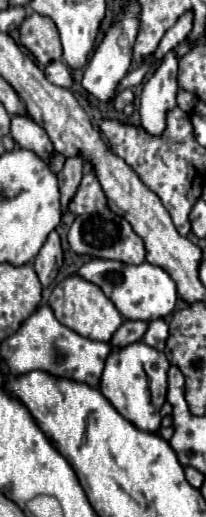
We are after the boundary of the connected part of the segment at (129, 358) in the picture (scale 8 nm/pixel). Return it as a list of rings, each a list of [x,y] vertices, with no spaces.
[[[142,341],[130,343],[122,349],[112,349],[112,355],[108,355],[100,379],[100,391],[124,419],[134,423],[138,429],[156,433],[160,427],[160,405],[164,403],[166,395],[168,367],[170,363],[166,355]]]

